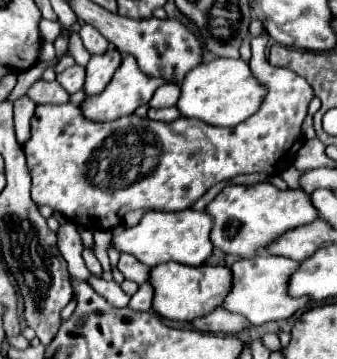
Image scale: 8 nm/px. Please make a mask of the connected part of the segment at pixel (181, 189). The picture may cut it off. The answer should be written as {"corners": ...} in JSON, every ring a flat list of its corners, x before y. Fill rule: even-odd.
{"corners":[[267,32,251,38,251,72,261,78,267,86,267,96,261,108,241,122,241,126,233,126,233,130,217,130,217,126,205,126,205,122,187,122,191,118,179,118,175,122,157,122,149,118,141,118,137,114,119,118,117,122,89,122,83,118,79,106,75,104,39,104,31,118,31,138,23,144,23,152,27,156,27,168,33,178,31,198,37,206,49,206,55,212,61,212,75,226,83,226,91,232,95,230,113,230,119,226,127,212,131,210,159,210,159,212,177,212,191,208,211,186,229,180,239,174,265,172,269,176,279,176,283,170,293,166,299,148,303,146,301,122,307,116,307,106,313,98,311,86,287,68,275,68,265,58]]}

